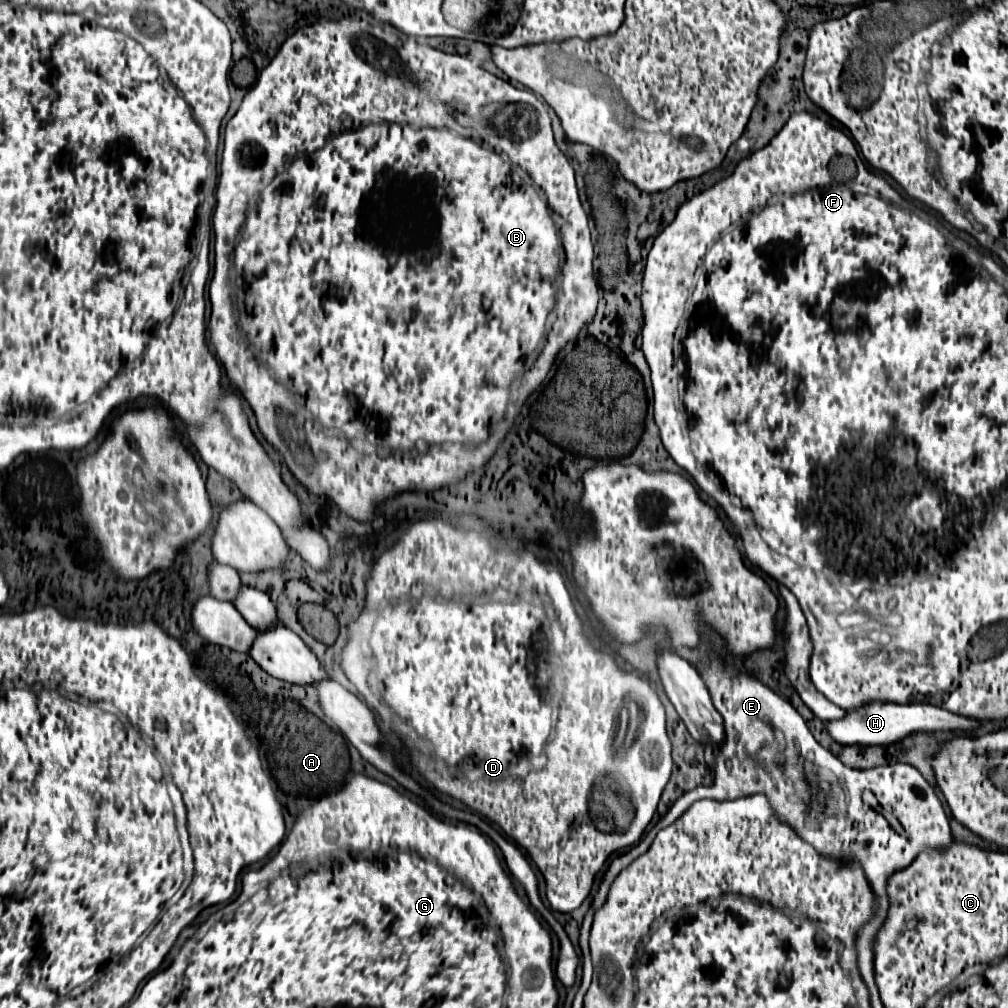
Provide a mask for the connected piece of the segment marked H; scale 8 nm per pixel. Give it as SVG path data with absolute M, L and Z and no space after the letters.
M864 702L856 710L846 710L846 716L840 720L824 722L830 738L838 744L892 744L902 740L912 732L936 732L936 730L972 730L976 722L972 718L964 718L952 714L944 708L932 704L894 704L894 702Z

